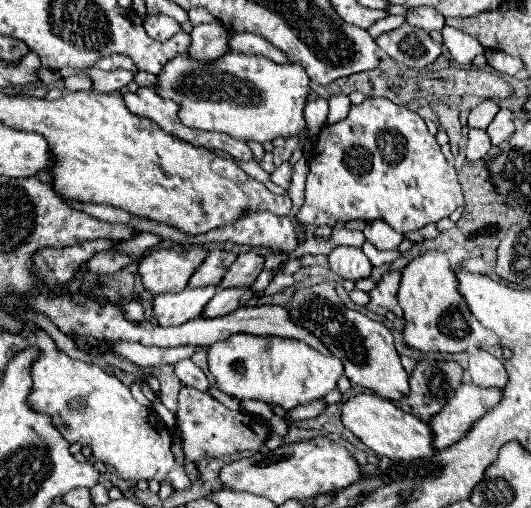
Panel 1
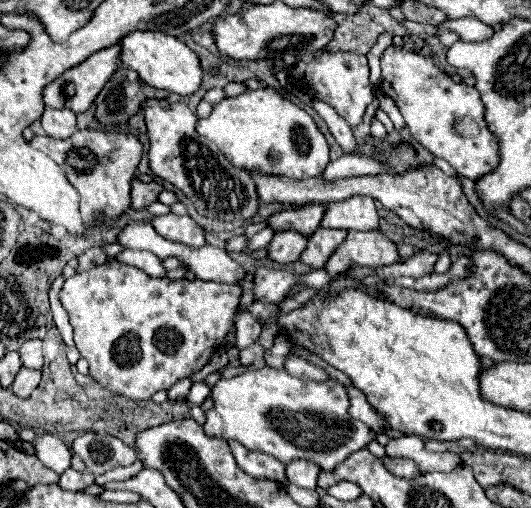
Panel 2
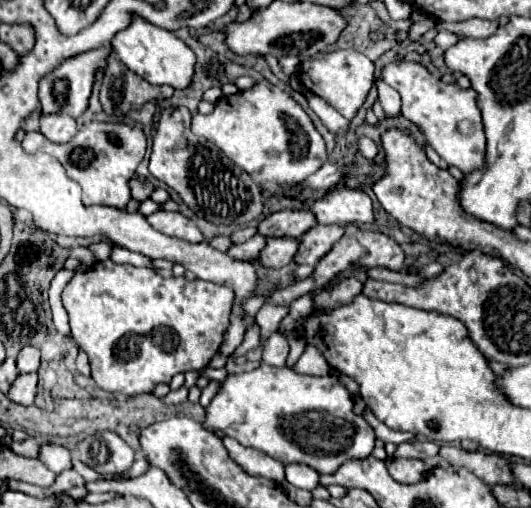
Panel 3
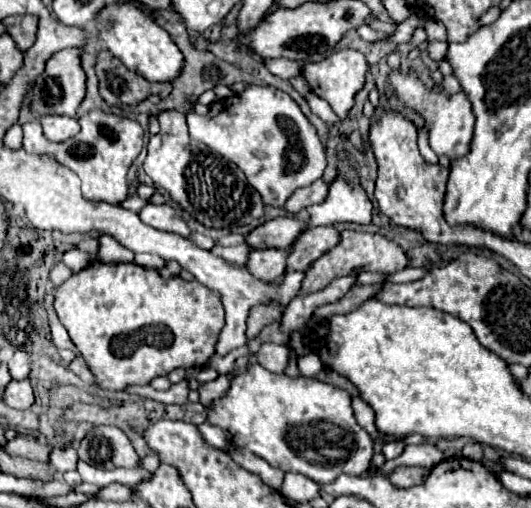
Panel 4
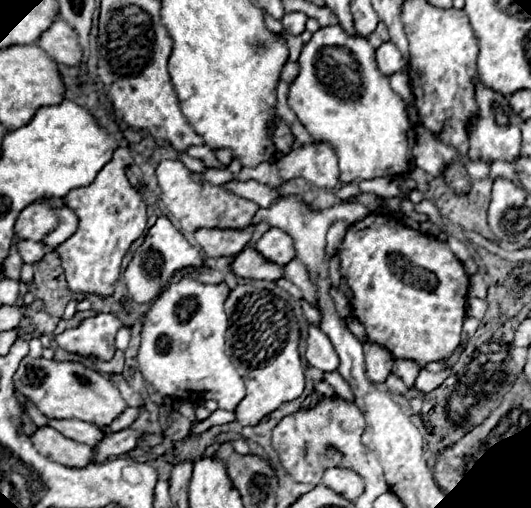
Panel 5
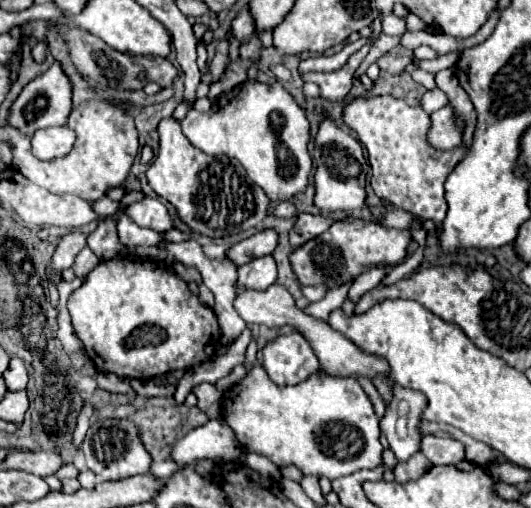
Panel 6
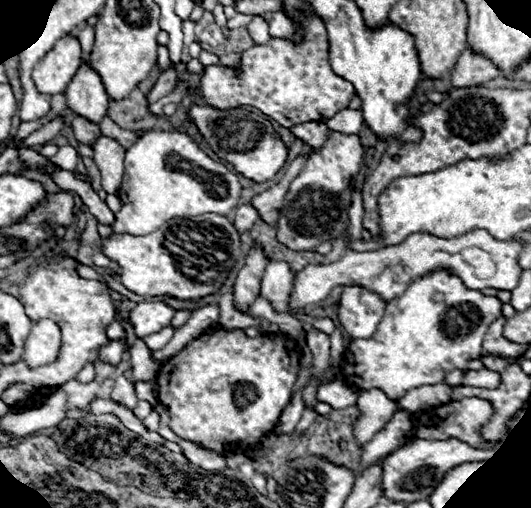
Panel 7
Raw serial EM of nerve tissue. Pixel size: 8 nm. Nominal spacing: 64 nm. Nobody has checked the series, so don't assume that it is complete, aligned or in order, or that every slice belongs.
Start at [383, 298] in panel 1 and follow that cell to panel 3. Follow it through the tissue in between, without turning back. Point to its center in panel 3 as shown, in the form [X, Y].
[140, 191]

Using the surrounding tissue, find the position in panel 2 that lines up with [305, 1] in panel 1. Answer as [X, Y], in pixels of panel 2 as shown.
[199, 502]

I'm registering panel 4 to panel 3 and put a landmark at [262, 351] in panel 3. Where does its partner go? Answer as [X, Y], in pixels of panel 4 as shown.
[258, 355]

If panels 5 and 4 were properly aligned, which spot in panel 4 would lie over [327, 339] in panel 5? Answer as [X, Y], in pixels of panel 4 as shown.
[159, 229]

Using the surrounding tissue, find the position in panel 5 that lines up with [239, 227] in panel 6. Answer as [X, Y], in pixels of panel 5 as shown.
[267, 292]

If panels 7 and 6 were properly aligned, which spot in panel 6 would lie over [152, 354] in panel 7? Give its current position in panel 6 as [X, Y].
[115, 236]

